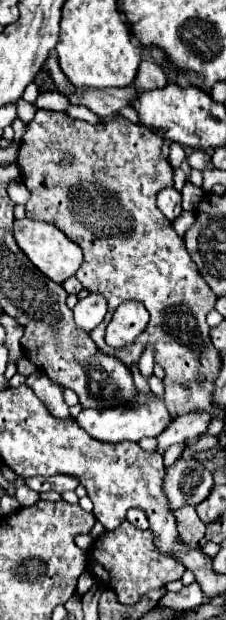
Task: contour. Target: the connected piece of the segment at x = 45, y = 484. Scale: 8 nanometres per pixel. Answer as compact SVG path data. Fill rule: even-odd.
M28 477L24 481L30 489L34 489L38 493L42 493L42 491L58 491L58 493L74 491L80 485L80 481L76 481L74 477Z

